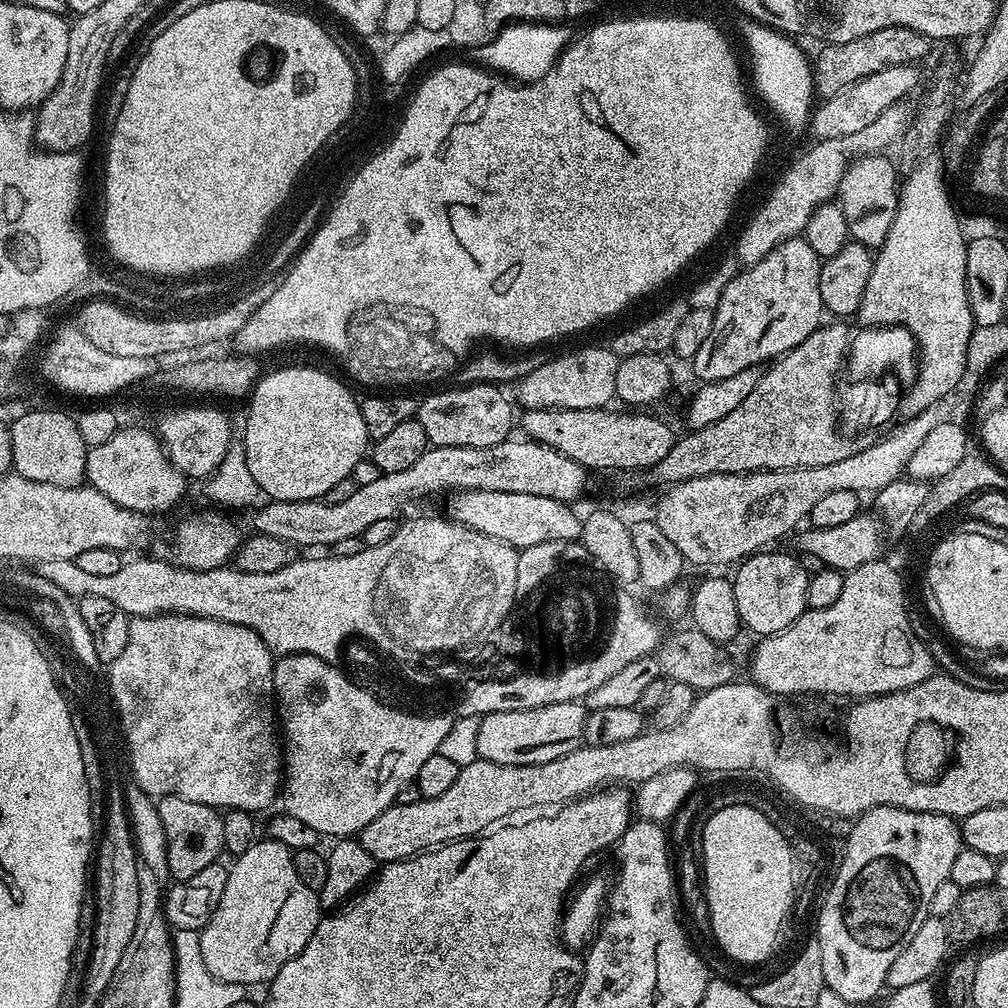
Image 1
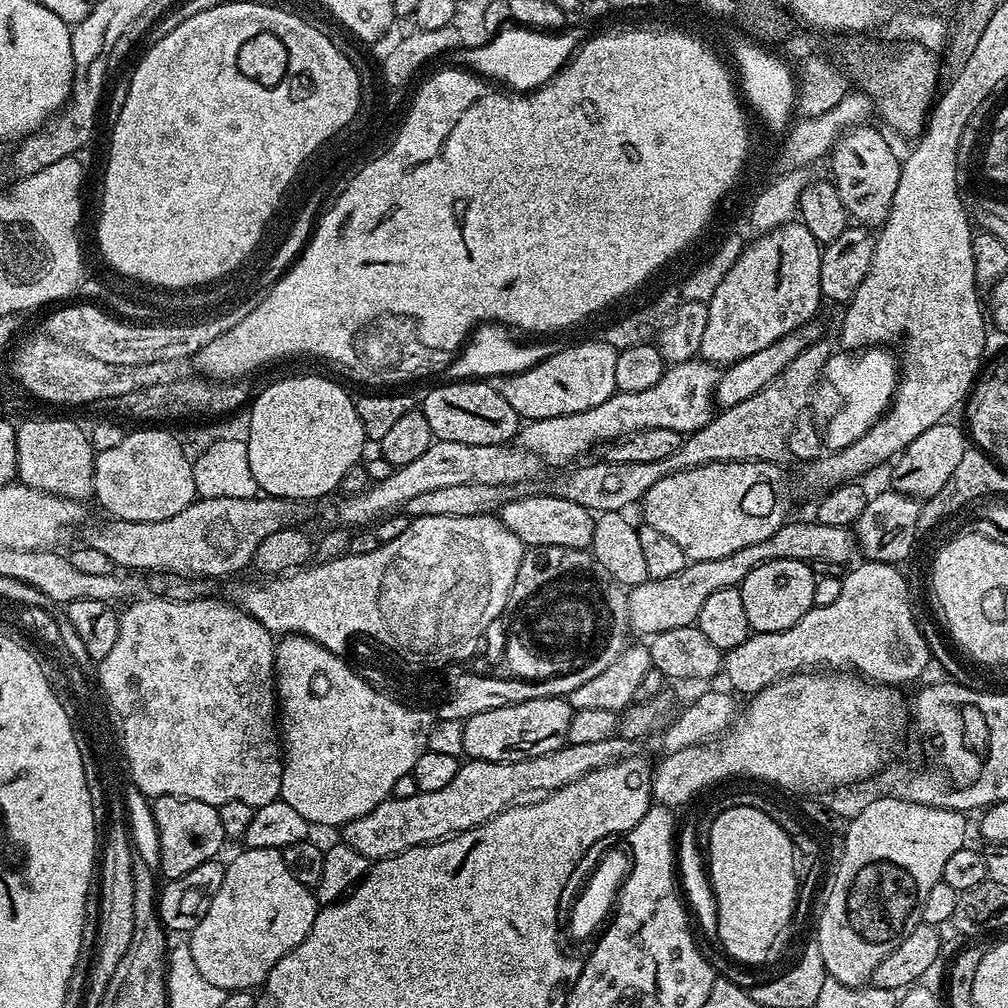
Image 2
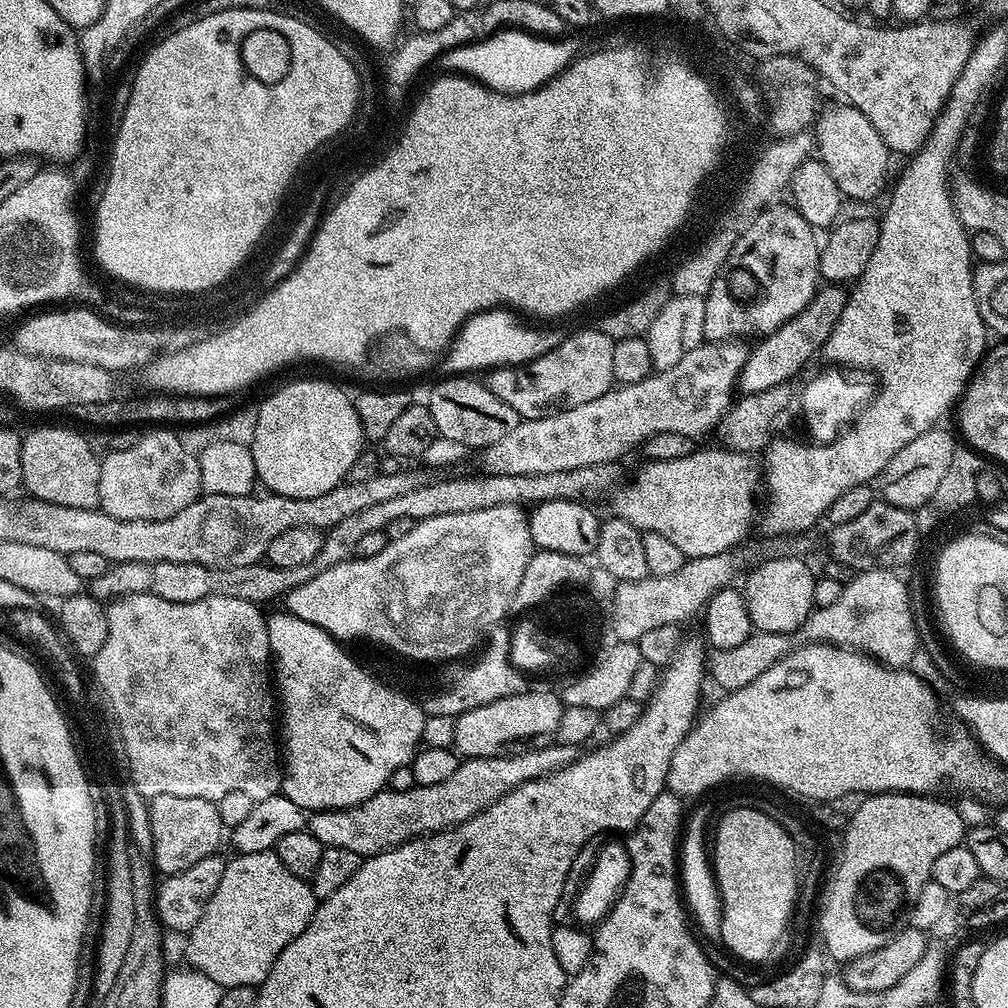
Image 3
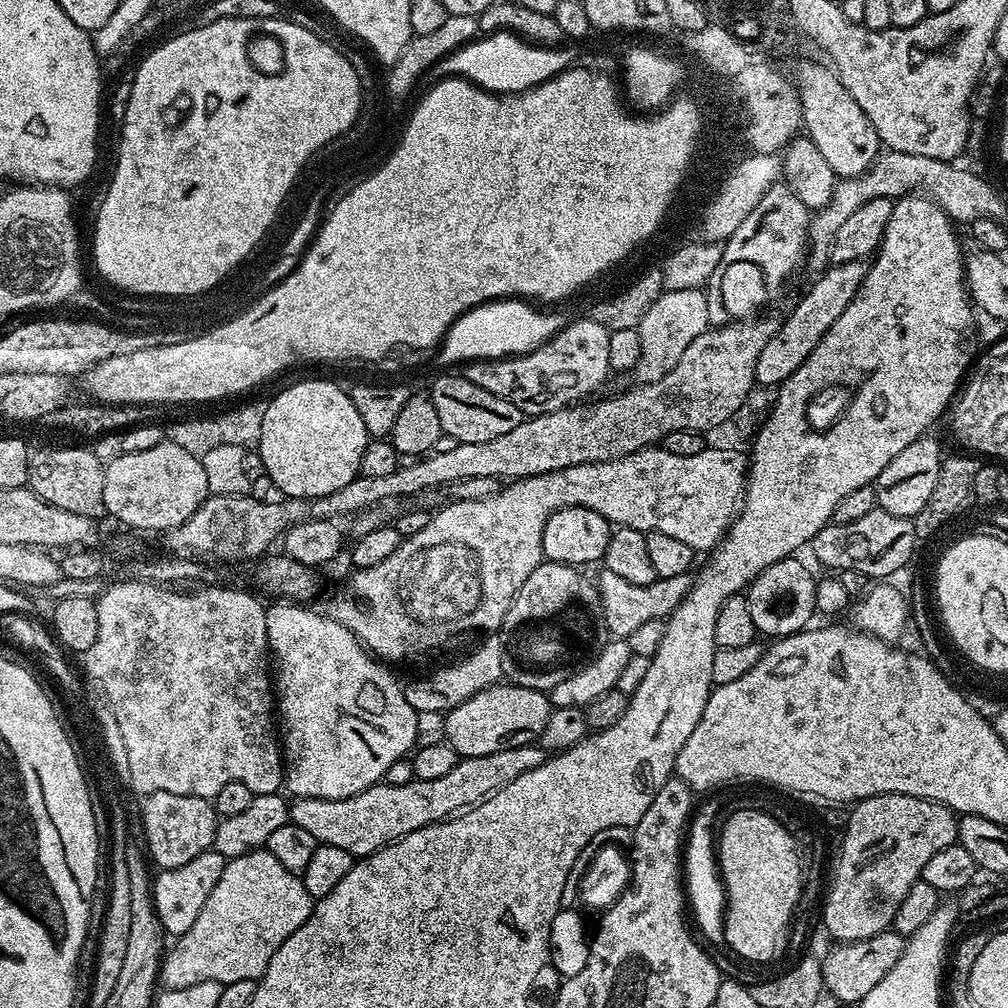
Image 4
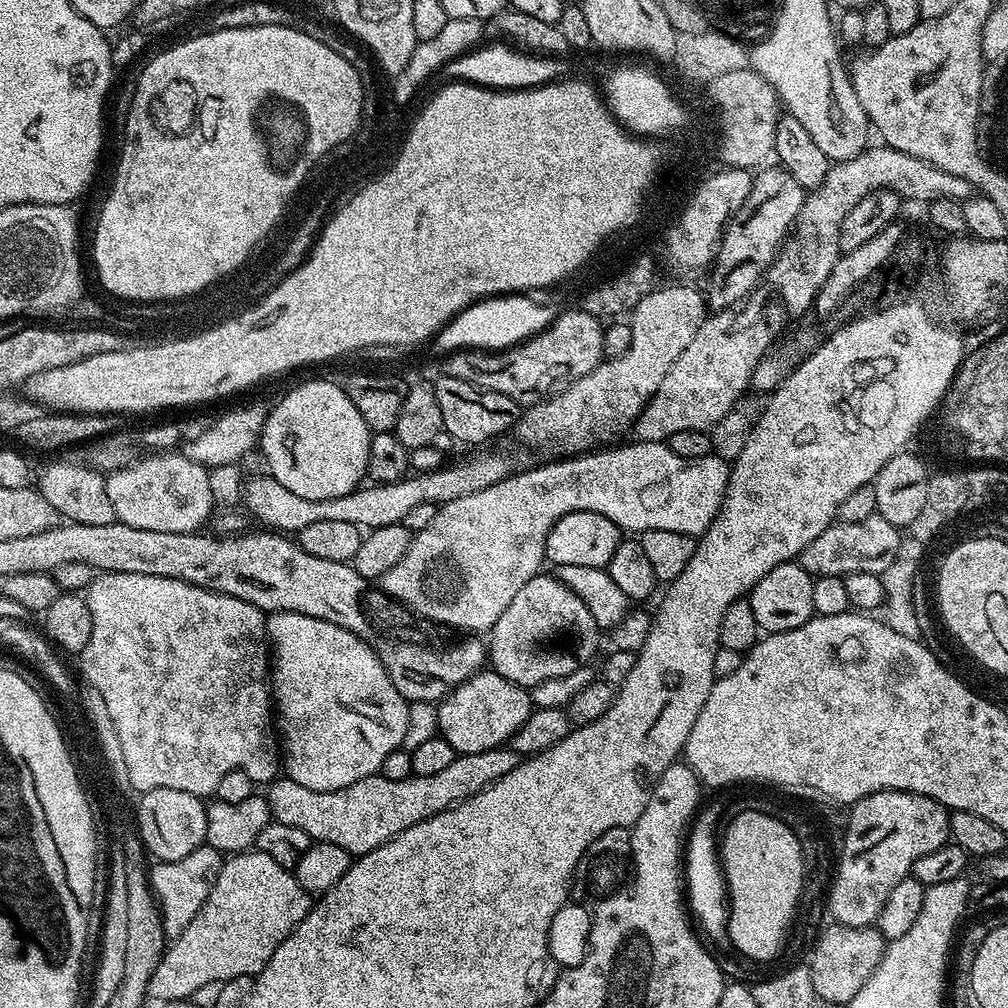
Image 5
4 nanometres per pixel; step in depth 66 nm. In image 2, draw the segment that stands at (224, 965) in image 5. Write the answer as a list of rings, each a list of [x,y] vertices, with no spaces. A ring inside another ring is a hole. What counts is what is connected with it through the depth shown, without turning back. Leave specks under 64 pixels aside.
[[[245,847],[243,851],[232,861],[227,861],[222,886],[218,894],[214,894],[214,902],[210,902],[206,918],[198,922],[187,941],[202,978],[206,978],[206,982],[218,986],[226,994],[259,989],[270,970],[278,966],[278,958],[290,954],[290,950],[294,950],[294,946],[298,946],[304,941],[306,934],[310,934],[310,926],[314,926],[318,911],[315,891],[298,882],[294,874],[290,874],[281,849]]]

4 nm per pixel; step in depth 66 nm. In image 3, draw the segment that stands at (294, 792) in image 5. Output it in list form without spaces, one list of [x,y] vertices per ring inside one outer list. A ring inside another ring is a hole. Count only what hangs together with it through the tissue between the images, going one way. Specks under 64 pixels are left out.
[[[553,742],[513,756],[464,758],[451,778],[446,778],[434,786],[418,784],[410,790],[385,790],[374,794],[374,798],[366,798],[366,802],[353,808],[314,812],[307,817],[306,828],[325,848],[354,850],[354,854],[362,858],[377,856],[380,852],[396,848],[418,836],[445,832],[448,828],[454,828],[457,824],[474,818],[510,790],[570,766],[577,755],[577,746]]]

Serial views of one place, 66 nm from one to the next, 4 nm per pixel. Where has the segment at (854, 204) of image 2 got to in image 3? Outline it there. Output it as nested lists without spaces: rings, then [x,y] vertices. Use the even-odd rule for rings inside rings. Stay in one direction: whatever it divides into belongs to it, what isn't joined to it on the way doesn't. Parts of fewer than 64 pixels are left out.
[[[847,102],[832,104],[817,115],[814,125],[815,147],[819,159],[830,170],[834,182],[838,182],[841,197],[852,200],[872,200],[884,188],[888,176],[890,150],[882,142],[878,130],[870,126],[870,118]]]

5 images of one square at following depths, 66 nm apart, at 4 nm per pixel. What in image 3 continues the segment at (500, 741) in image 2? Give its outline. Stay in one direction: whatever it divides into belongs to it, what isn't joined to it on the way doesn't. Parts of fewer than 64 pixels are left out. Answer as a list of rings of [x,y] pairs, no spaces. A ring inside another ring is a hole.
[[[535,690],[510,694],[506,698],[498,698],[498,702],[486,702],[484,706],[474,706],[474,710],[466,710],[455,717],[455,751],[464,758],[494,758],[541,748],[555,741],[564,709],[559,695],[539,696]]]

